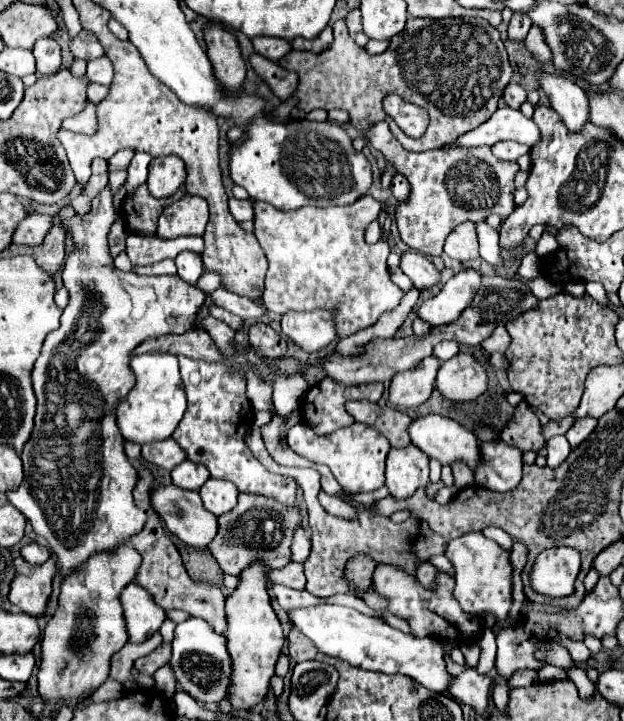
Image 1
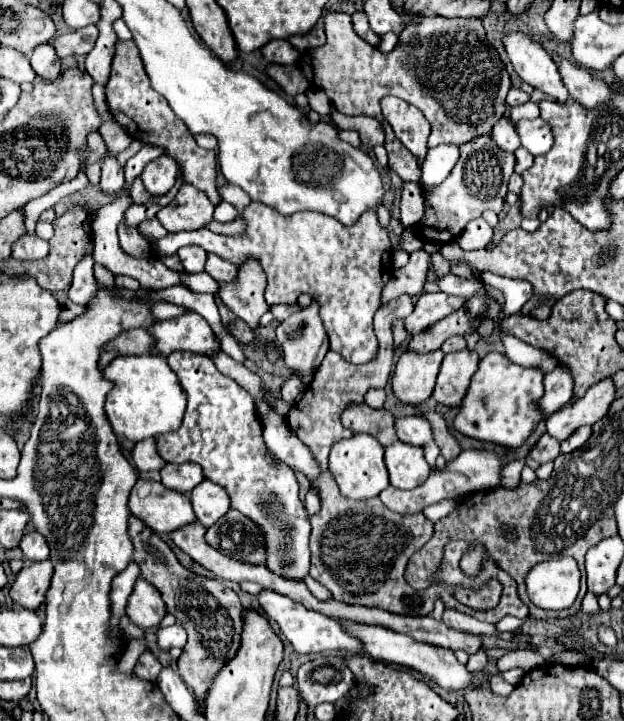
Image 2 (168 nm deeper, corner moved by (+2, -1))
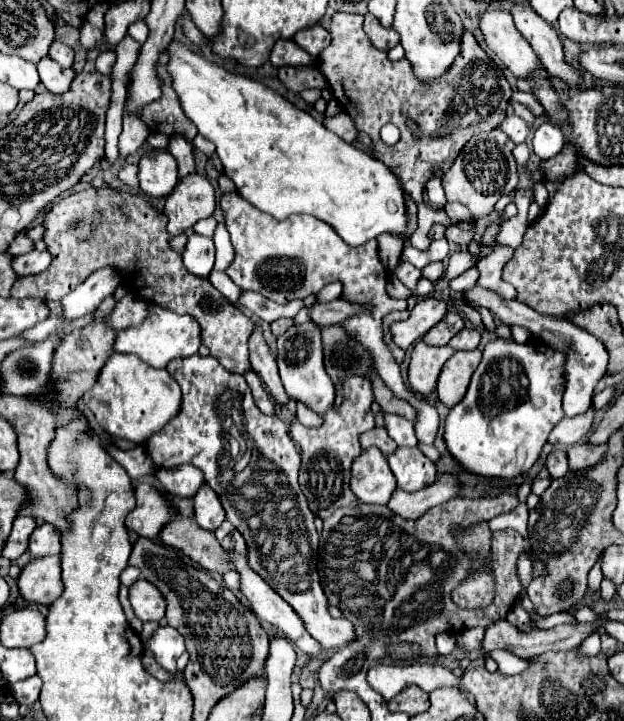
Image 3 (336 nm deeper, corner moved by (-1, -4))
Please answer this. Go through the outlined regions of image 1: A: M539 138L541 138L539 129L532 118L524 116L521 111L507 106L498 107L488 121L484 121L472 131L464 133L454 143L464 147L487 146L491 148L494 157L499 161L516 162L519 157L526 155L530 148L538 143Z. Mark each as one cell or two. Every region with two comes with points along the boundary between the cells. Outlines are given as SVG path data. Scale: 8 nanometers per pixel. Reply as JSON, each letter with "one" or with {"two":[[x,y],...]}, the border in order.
{"A":{"two":[[491,148],[498,141],[502,140],[520,142],[529,148]]}}

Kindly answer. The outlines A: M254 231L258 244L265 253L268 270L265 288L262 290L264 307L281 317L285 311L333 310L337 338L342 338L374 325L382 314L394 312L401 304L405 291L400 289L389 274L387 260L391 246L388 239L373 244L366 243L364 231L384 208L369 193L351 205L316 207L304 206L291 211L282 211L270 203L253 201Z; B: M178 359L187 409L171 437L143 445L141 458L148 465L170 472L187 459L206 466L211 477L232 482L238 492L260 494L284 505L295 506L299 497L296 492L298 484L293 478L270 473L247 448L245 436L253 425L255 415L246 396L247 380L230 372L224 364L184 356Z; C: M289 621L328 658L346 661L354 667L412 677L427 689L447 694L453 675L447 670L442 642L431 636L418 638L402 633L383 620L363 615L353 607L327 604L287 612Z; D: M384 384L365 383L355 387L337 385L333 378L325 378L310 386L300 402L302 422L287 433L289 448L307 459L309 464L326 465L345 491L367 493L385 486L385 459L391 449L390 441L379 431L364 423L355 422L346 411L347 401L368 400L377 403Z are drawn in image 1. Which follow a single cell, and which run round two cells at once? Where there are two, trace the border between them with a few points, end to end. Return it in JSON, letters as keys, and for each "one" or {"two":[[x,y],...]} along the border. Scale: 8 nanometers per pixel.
{"A":"one","B":{"two":[[171,437],[184,451],[186,458]]},"C":"one","D":{"two":[[302,421],[316,432],[322,434],[354,422]]}}

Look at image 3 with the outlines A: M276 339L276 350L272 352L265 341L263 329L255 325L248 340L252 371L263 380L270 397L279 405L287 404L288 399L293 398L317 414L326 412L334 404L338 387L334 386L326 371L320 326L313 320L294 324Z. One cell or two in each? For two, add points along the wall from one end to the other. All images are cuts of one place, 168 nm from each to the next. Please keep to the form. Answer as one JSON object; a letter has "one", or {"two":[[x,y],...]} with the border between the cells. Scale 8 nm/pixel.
{"A":{"two":[[274,352],[278,375],[284,391],[289,397]]}}

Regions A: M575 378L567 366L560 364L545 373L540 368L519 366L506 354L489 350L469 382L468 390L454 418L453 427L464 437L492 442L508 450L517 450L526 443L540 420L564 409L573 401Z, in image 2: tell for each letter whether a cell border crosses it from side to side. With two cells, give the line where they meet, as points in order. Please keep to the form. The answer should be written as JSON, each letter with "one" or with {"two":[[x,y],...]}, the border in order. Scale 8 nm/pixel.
{"A":{"two":[[545,373],[543,378],[543,396],[538,401],[538,406],[547,414]]}}

